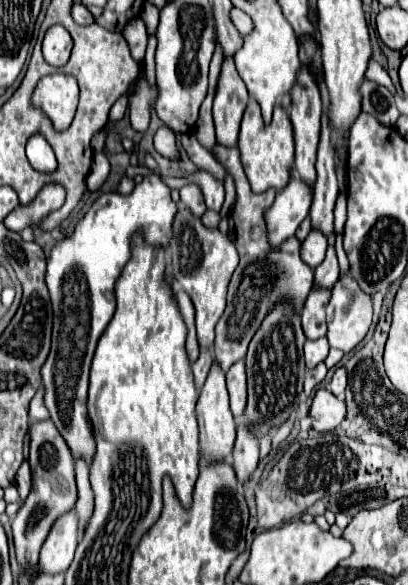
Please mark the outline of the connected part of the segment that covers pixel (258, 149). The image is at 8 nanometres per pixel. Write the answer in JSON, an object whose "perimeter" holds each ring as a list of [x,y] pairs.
{"perimeter":[[[256,100],[248,102],[248,108],[242,118],[240,138],[238,138],[238,150],[242,156],[242,164],[246,170],[246,176],[250,180],[250,186],[254,192],[264,192],[266,188],[282,190],[290,180],[290,166],[294,160],[294,130],[290,128],[288,112],[276,104],[274,116],[270,124],[262,124],[262,114]]]}

